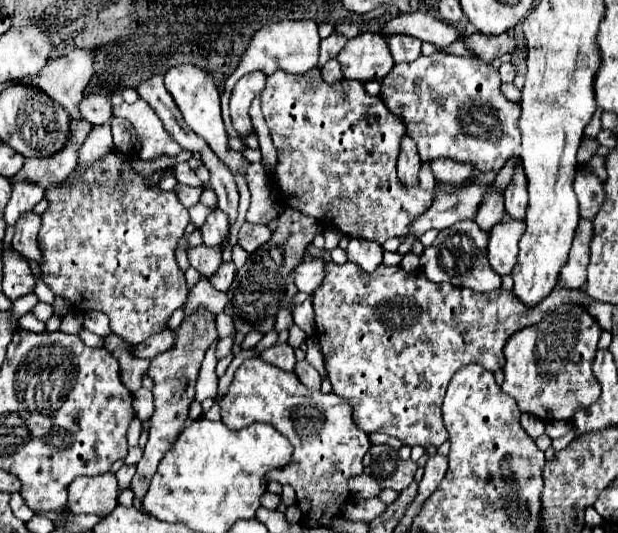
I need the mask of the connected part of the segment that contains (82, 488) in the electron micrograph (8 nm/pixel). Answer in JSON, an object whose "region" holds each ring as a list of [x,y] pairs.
{"region":[[[112,473],[76,477],[68,485],[68,511],[74,515],[110,515],[118,505],[118,483]]]}

